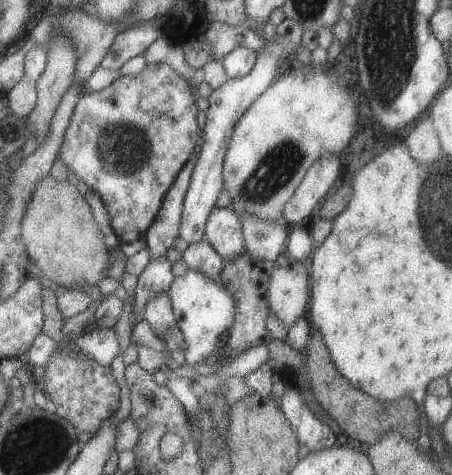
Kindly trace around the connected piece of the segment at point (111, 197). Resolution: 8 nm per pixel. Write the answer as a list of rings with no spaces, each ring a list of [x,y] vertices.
[[[165,62],[146,63],[138,73],[120,74],[99,91],[80,93],[59,146],[59,159],[87,185],[87,191],[100,197],[119,242],[139,240],[151,225],[163,196],[195,149],[201,117],[201,103],[194,102],[187,79]]]

